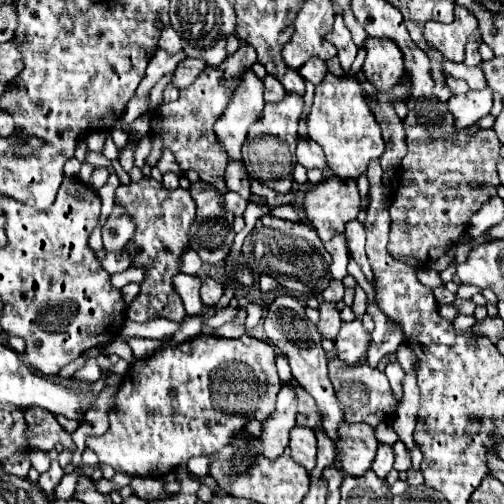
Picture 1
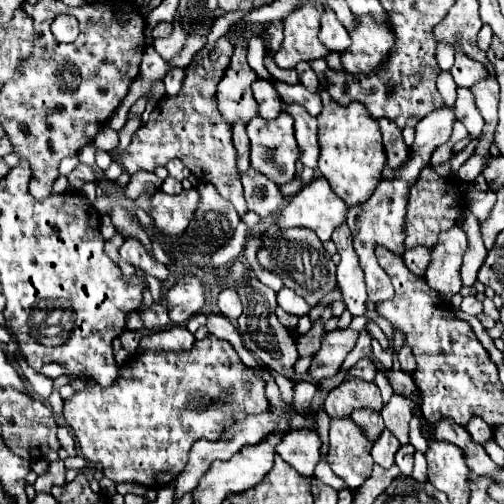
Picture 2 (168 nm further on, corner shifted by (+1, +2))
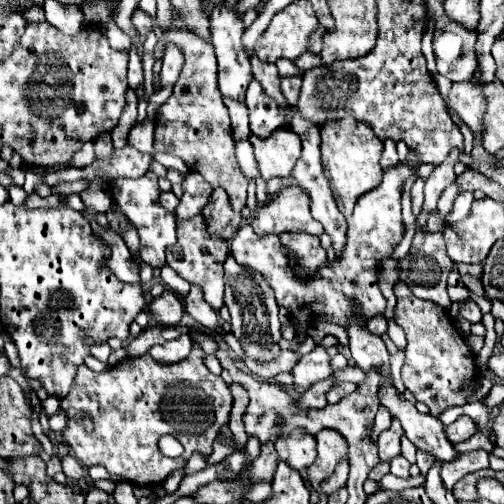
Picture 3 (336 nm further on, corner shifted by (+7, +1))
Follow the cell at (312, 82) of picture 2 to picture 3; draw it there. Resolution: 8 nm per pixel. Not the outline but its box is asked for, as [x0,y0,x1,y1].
[282,77,302,105]

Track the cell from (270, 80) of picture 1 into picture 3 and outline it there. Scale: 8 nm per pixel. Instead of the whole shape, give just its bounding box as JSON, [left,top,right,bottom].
[246,81,284,139]

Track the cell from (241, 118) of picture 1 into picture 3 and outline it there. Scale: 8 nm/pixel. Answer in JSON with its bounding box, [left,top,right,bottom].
[210,7,252,101]

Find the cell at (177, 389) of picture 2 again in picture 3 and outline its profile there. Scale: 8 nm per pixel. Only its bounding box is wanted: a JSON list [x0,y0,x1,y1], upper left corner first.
[60,345,232,487]

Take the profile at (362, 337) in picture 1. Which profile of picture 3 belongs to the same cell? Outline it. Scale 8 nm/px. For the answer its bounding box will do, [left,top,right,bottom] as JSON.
[292,345,332,393]

